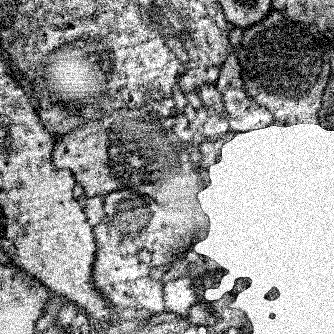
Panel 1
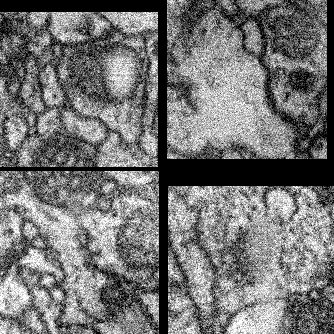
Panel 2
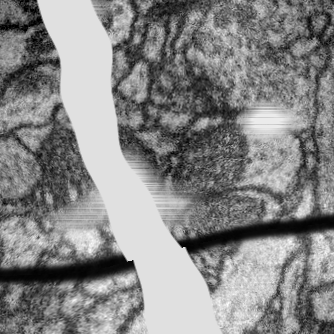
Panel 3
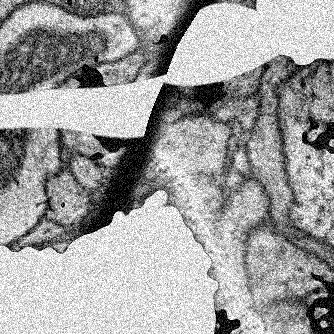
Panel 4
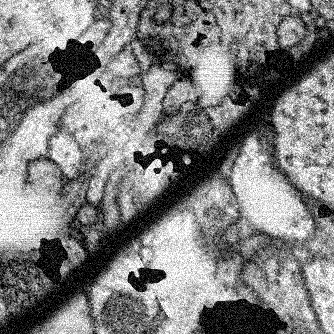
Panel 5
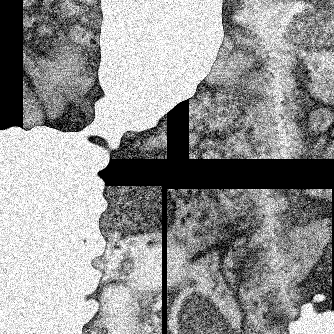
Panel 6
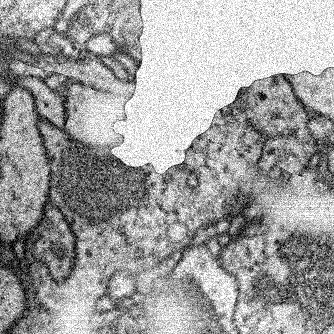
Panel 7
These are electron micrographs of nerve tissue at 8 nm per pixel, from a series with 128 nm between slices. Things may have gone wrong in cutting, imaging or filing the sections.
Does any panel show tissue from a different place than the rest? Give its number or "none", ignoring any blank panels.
none

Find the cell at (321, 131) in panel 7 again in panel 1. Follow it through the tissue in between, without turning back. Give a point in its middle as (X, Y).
(243, 116)

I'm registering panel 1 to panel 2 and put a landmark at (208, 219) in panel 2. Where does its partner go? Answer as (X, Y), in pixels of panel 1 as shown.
(41, 34)

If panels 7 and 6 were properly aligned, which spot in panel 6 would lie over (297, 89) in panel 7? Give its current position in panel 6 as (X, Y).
(298, 83)

